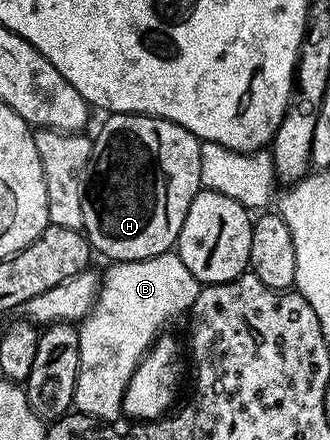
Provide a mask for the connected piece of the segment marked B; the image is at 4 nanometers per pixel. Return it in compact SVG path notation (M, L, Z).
M175 251L163 252L145 260L121 260L107 266L109 268L102 272L100 292L96 295L94 306L78 324L78 382L74 386L72 403L75 411L96 420L116 422L116 419L121 419L124 411L126 386L134 370L140 365L148 349L167 329L164 327L168 320L182 315L183 312L185 315L191 310L202 285L194 278L194 274L190 274L190 270L186 270L186 262L182 262L182 258Z

